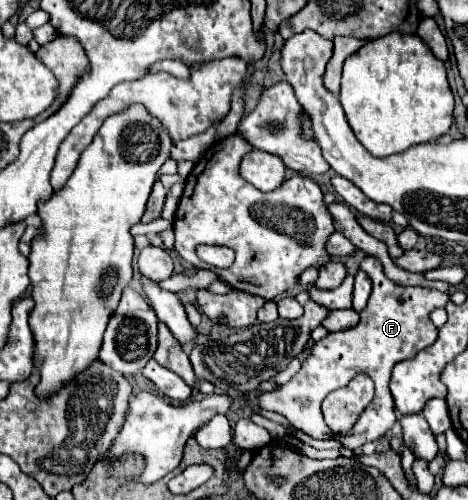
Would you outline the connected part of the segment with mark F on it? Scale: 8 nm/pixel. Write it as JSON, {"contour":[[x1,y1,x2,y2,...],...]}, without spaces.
{"contour":[[366,257,360,269,364,269,374,283,368,305,360,313,360,323,352,329,328,333,322,341,314,343,310,355,302,361,300,371,288,383,278,385,274,391,262,393,258,397,262,409,282,415,294,429,300,429,314,439,328,439,336,435,330,431,330,427,322,419,320,405,324,397,330,391,348,385,354,375,358,373,368,375,376,385,376,397,366,407,360,421,348,433,340,435,340,441,346,441,346,447,352,451,362,447,368,441,380,439,396,423,398,419,396,407,388,387,392,367,408,357,414,357,416,353,420,353,422,349,426,349,428,345,436,341,438,329,434,327,428,315,432,309,444,307,448,301,448,293,440,293,424,287,400,287,392,283,384,275,380,261,374,257]]}

